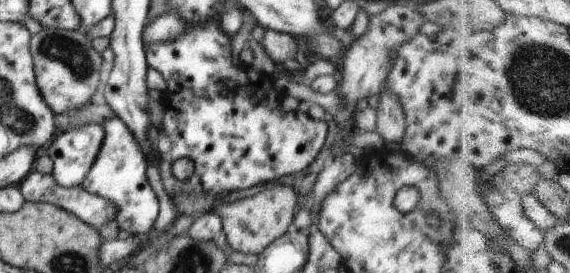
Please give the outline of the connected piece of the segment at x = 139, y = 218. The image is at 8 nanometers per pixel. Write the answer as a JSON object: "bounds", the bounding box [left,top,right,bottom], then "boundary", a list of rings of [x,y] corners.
{"bounds":[82,118,163,235],"boundary":[[[108,118],[101,126],[104,128],[102,148],[82,182],[82,188],[114,204],[118,210],[115,221],[121,230],[126,230],[132,235],[152,231],[158,218],[158,210],[163,204],[158,201],[156,193],[148,183],[146,152],[142,152],[142,146],[120,118]]]}

